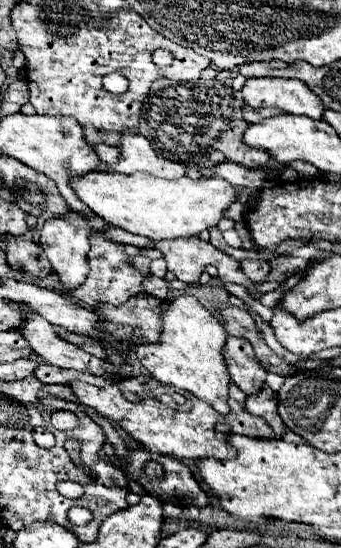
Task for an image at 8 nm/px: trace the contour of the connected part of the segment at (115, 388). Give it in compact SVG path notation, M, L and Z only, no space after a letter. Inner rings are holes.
M151 376L123 380L119 384L111 384L105 388L97 388L85 382L71 382L71 388L77 394L79 404L85 404L93 408L97 414L119 422L121 428L129 432L137 442L145 444L145 448L159 454L193 458L193 460L201 458L229 460L237 456L237 450L229 444L229 438L233 434L245 434L249 438L261 438L261 440L275 438L273 428L263 418L249 414L247 410L219 414L217 410L213 410L213 406L189 394L187 390L163 386L161 382L155 382L155 378ZM123 392L137 392L141 398L137 402L131 402L123 396Z

